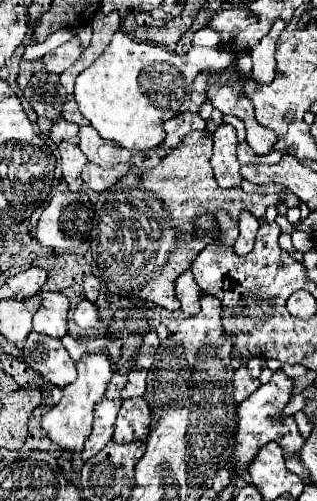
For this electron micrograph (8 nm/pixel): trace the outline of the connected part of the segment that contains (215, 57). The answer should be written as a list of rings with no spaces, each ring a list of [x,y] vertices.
[[[117,31],[107,51],[85,69],[75,81],[75,101],[79,111],[97,129],[101,139],[115,141],[117,147],[145,151],[165,141],[163,123],[189,109],[191,85],[199,71],[220,70],[233,63],[227,49],[193,47],[193,55],[177,55],[159,45],[133,41]]]

